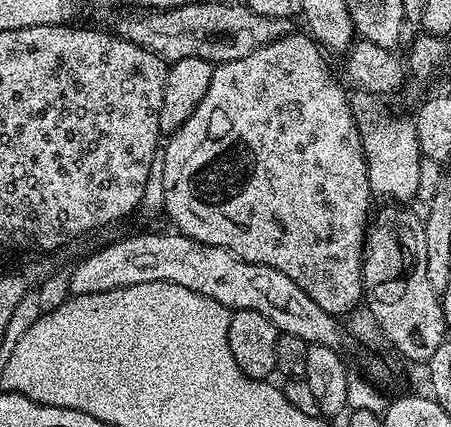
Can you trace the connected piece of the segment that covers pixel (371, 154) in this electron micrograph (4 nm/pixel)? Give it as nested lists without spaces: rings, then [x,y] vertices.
[[[356,92],[351,95],[352,115],[360,130],[360,147],[368,164],[368,179],[373,195],[380,200],[391,200],[396,204],[408,204],[420,189],[420,163],[422,155],[418,148],[416,123],[411,117],[399,118],[387,114],[379,106],[377,95]]]

